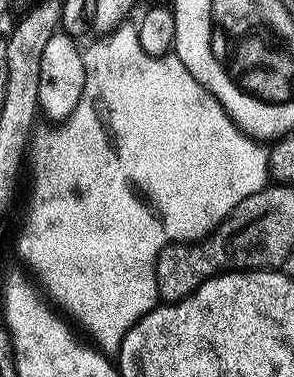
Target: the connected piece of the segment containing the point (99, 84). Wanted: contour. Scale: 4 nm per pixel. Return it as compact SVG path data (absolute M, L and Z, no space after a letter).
M132 22L122 23L110 35L93 42L97 43L91 44L89 48L86 46L83 51L85 84L80 101L63 121L53 125L50 131L38 130L32 140L33 184L29 187L29 208L25 211L21 232L17 235L17 255L21 258L22 265L26 267L24 270L34 280L37 278L45 286L44 294L46 296L49 294L66 311L64 314L82 332L86 331L84 334L92 346L102 353L116 353L121 350L123 337L127 337L129 330L148 311L152 311L154 307L158 306L155 265L162 249L168 243L201 241L210 234L214 227L218 227L229 216L233 206L246 199L251 193L266 186L270 182L269 152L252 135L246 135L244 131L240 131L233 124L231 117L223 109L223 105L219 105L217 98L206 87L199 85L199 81L195 81L195 77L191 77L191 73L187 73L183 61L179 61L176 54L147 57L147 53L143 53L143 45L139 45L137 29Z

